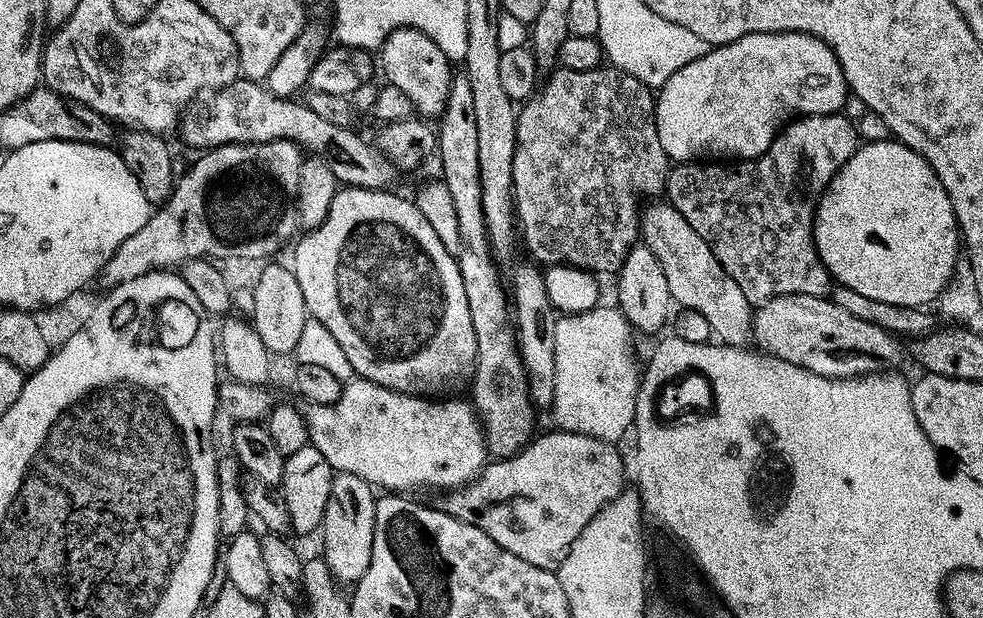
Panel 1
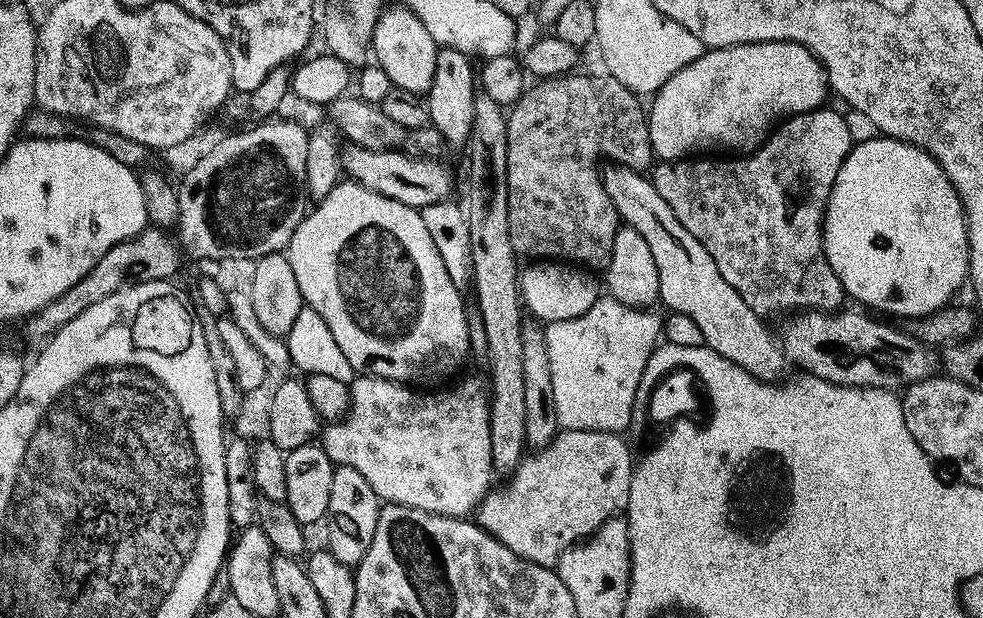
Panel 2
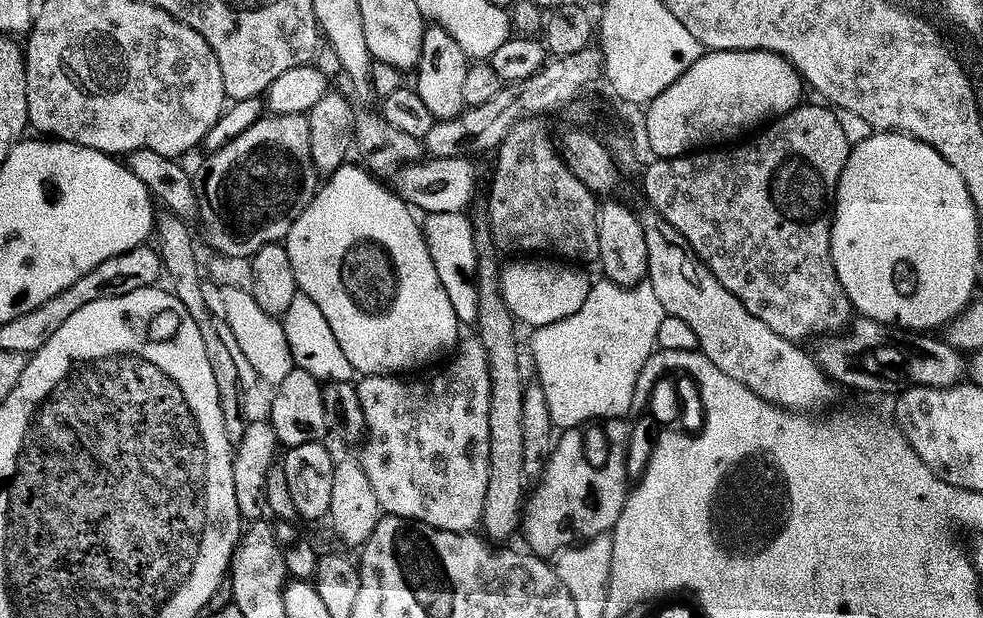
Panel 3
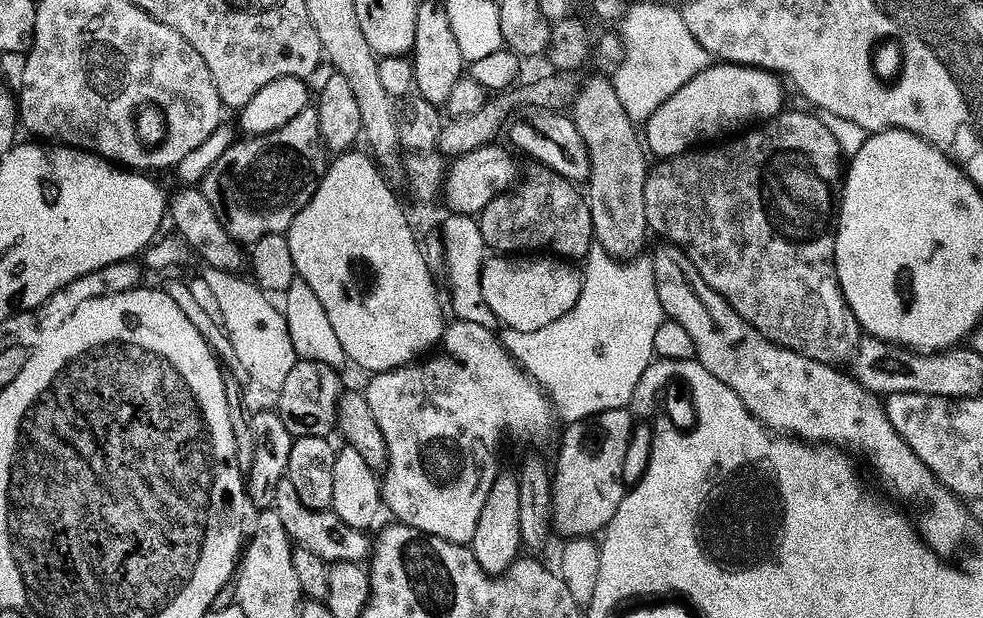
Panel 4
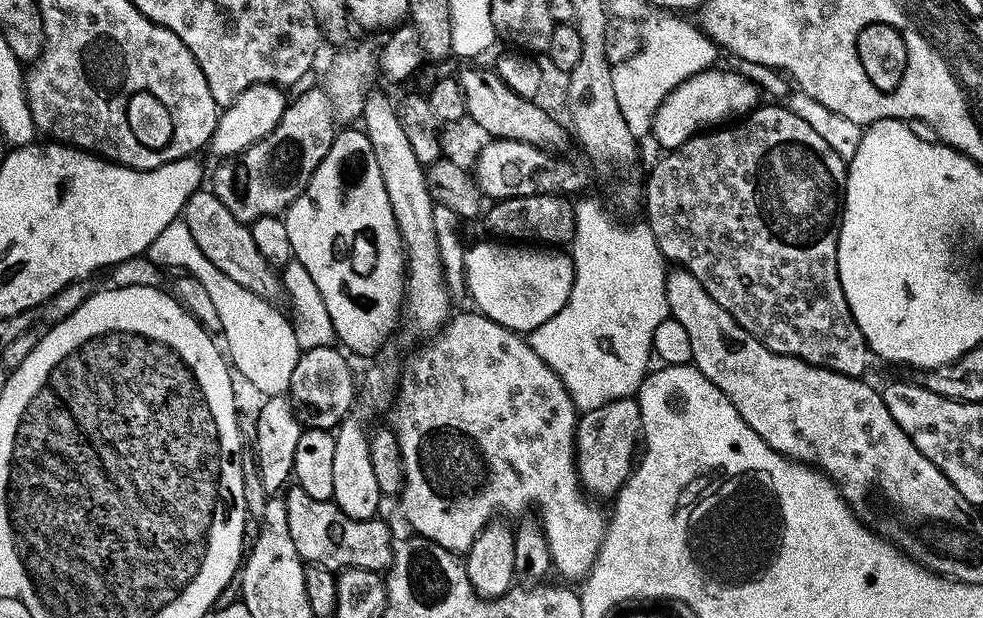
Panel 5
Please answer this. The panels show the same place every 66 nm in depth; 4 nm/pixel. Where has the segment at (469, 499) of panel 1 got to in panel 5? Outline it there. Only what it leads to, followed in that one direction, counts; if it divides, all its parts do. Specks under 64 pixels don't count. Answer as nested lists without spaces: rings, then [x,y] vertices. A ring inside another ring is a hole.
[[[633,397],[606,402],[606,406],[583,413],[576,426],[574,441],[576,471],[583,491],[593,492],[596,496],[615,497],[630,479],[641,436],[640,407]]]

